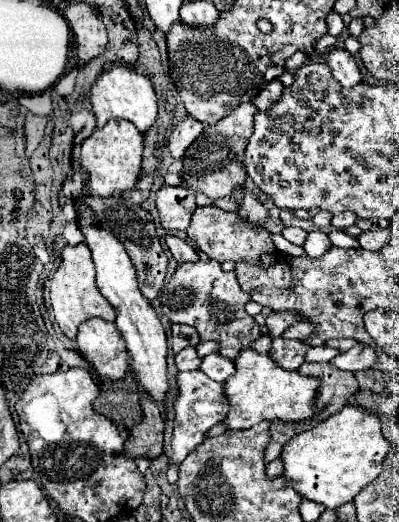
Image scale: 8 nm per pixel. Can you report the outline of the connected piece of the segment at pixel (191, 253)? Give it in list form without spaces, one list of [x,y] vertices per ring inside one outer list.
[[[166,235],[166,245],[168,245],[172,257],[174,257],[178,263],[186,263],[186,261],[196,261],[196,259],[198,259],[198,253],[194,251],[194,247],[190,247],[184,239]]]

